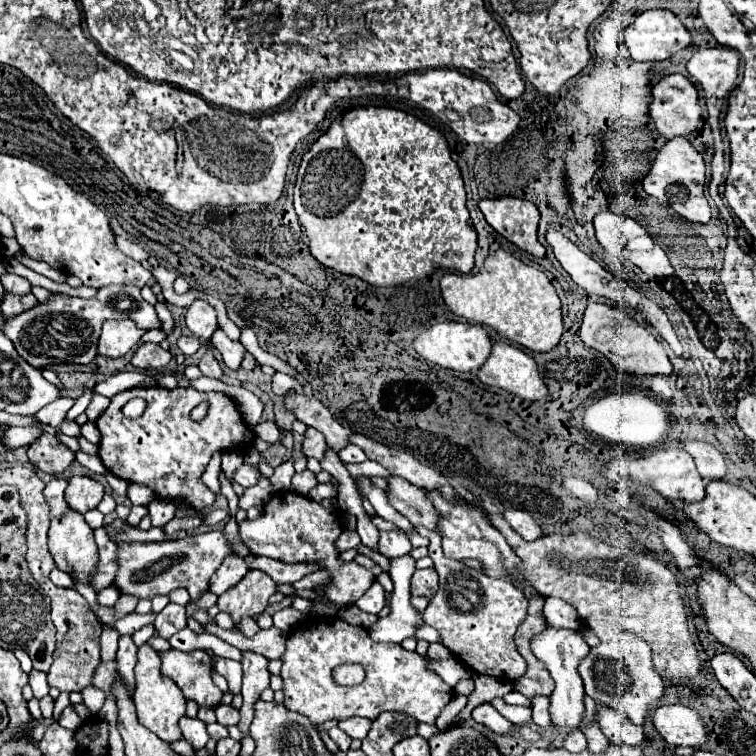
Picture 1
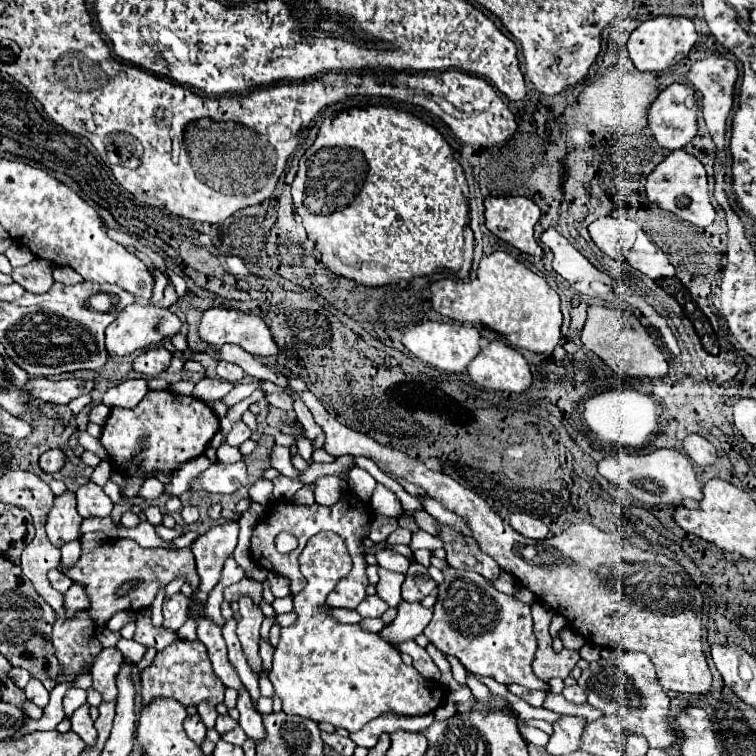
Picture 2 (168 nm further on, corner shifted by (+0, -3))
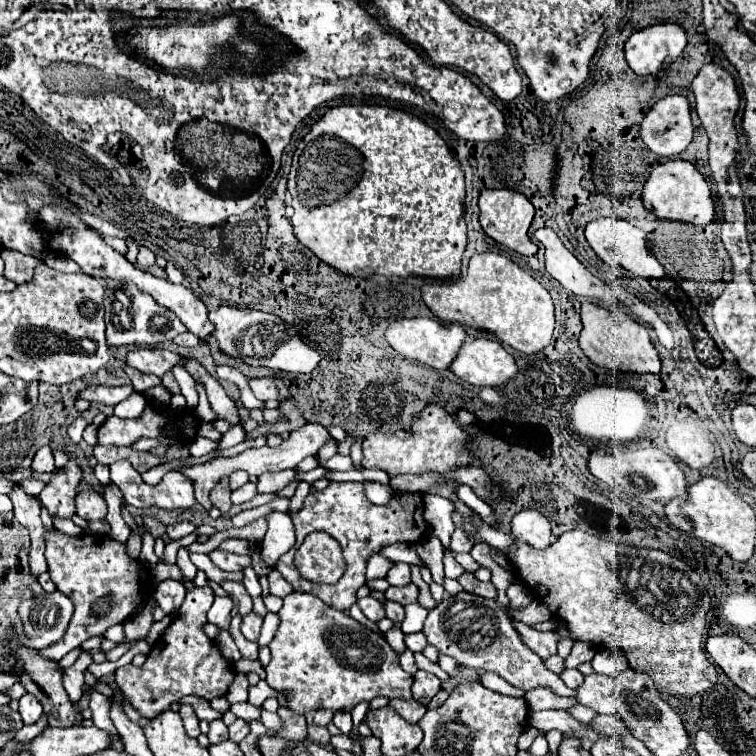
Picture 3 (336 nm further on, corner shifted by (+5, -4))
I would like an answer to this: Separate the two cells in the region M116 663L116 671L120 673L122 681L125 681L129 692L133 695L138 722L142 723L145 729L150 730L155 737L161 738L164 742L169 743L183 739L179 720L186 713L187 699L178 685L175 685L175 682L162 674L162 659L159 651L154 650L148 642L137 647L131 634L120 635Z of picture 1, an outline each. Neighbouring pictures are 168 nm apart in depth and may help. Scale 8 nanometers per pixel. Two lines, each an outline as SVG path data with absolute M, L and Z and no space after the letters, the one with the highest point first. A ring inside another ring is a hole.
M131 634L120 635L116 652L116 671L122 676L131 694L134 691L134 668L137 661L137 646Z
M148 642L137 647L137 661L134 668L135 684L132 695L138 722L142 723L145 729L150 730L155 737L169 743L183 739L179 720L186 713L187 699L178 685L162 674L161 667L162 659L158 650L154 650Z

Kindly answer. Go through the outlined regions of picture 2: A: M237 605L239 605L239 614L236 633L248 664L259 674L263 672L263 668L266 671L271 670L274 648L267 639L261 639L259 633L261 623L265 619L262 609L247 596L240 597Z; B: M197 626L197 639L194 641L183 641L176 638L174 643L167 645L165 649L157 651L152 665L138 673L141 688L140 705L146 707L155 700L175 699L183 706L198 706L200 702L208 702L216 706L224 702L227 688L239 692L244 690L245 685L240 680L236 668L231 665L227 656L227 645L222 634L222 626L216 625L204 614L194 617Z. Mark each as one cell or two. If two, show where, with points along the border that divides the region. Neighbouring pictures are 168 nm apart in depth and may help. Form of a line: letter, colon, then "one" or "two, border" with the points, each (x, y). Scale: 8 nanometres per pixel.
A: two, border (260, 638), (258, 653), (263, 667)
B: two, border (197, 639), (205, 646), (213, 672), (226, 688)

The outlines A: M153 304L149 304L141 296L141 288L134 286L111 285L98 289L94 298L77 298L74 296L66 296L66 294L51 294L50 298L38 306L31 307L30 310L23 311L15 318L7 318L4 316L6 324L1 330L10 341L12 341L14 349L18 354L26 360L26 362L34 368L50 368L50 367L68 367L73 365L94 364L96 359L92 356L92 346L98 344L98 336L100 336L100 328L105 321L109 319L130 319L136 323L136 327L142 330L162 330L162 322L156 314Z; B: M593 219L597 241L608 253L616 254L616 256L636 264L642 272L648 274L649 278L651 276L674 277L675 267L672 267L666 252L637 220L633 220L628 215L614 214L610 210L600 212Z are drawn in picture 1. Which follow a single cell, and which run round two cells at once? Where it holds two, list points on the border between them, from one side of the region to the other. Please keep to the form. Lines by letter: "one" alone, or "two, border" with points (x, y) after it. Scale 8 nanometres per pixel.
A: one
B: one

